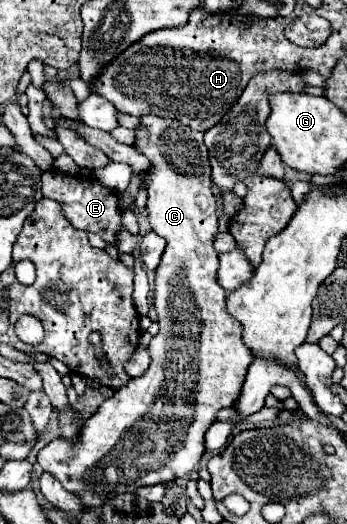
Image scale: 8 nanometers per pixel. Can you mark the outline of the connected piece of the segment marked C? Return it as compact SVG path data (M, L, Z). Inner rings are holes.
M148 114L140 118L134 148L150 160L150 172L142 174L142 186L148 194L146 212L152 230L166 238L166 250L156 268L154 280L160 332L148 346L152 362L144 376L128 380L112 398L104 400L104 404L84 420L76 442L60 436L38 452L38 464L42 470L56 476L64 490L76 494L84 508L112 502L120 494L136 494L142 486L168 484L188 476L206 450L206 430L214 424L216 414L222 408L236 404L236 396L240 396L240 388L244 386L246 370L254 358L252 350L242 340L240 322L228 316L228 292L216 284L218 252L214 250L214 238L218 234L218 214L204 134L180 124L178 120L164 120L162 116Z

